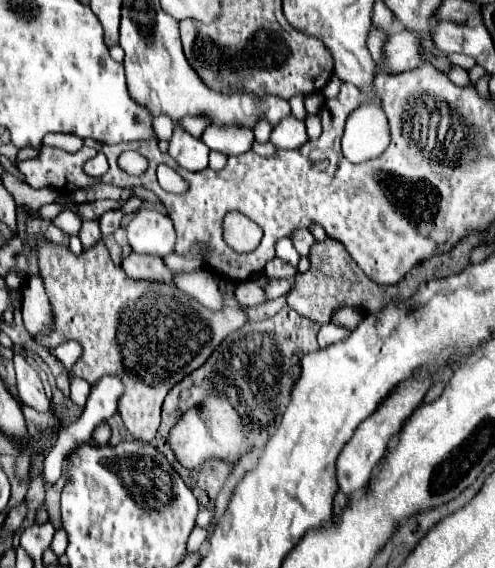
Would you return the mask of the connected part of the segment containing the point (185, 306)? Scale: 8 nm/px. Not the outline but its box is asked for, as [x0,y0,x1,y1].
[33,238,247,442]

